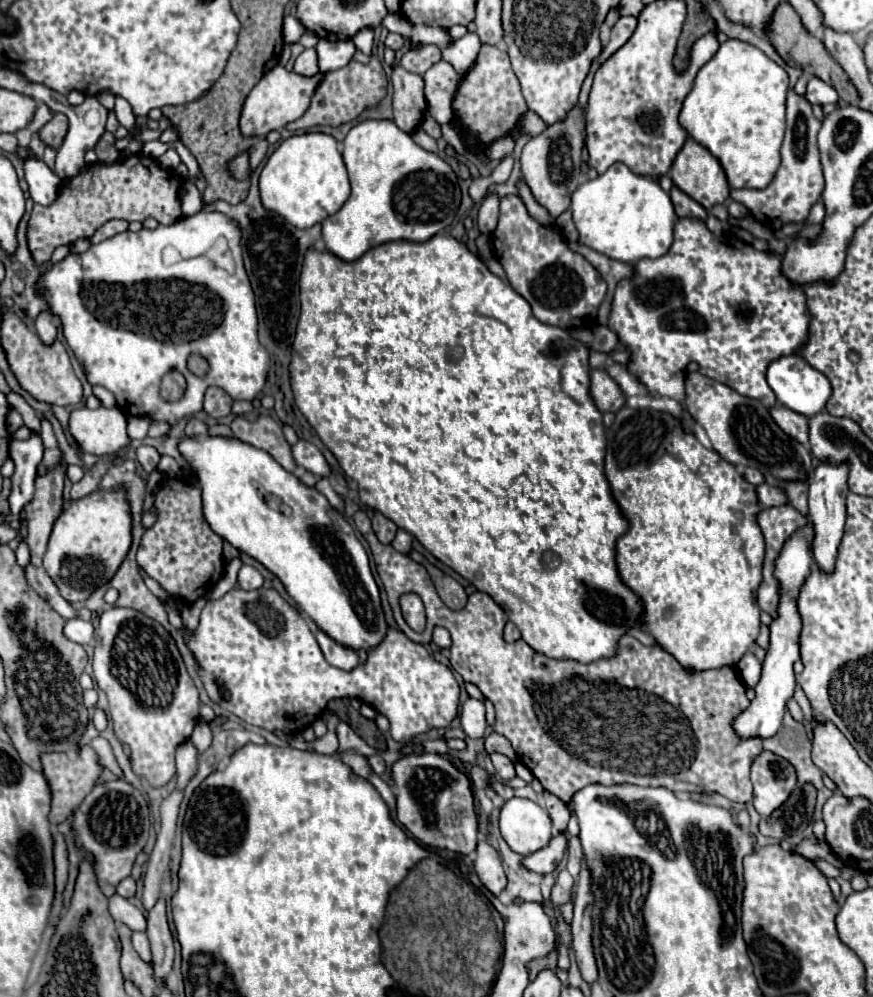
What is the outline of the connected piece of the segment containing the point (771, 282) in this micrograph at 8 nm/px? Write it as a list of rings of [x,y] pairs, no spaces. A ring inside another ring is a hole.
[[[679,218],[679,222],[675,224],[675,240],[669,248],[667,254],[663,254],[661,258],[643,258],[635,264],[635,276],[633,278],[627,278],[627,280],[621,280],[615,288],[615,296],[613,296],[613,302],[611,302],[611,314],[609,314],[609,328],[613,328],[613,332],[619,336],[619,342],[631,350],[631,360],[627,364],[627,370],[637,376],[637,380],[647,388],[647,392],[653,396],[653,398],[673,398],[673,400],[679,400],[683,402],[685,398],[685,368],[691,364],[691,362],[697,362],[699,364],[699,372],[707,378],[713,378],[713,380],[719,380],[721,384],[727,384],[729,388],[735,388],[739,394],[747,396],[747,398],[755,398],[759,400],[763,406],[771,408],[777,404],[775,400],[775,394],[773,390],[769,388],[767,380],[765,380],[765,370],[767,370],[767,364],[781,358],[781,356],[789,356],[793,354],[799,344],[803,344],[807,340],[807,326],[809,326],[809,312],[807,312],[807,304],[805,304],[805,296],[803,296],[803,290],[801,288],[791,288],[789,280],[783,276],[781,272],[781,260],[771,254],[771,252],[759,252],[755,250],[751,244],[743,242],[741,238],[737,238],[735,234],[721,234],[721,236],[715,236],[713,232],[707,230],[705,222],[701,220],[691,220],[691,218]]]

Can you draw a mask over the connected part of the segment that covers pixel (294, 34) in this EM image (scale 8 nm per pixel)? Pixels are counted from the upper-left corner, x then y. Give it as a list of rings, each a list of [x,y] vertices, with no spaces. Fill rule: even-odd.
[[[285,16],[285,24],[283,24],[285,42],[295,42],[303,32],[305,32],[305,28],[295,16]]]

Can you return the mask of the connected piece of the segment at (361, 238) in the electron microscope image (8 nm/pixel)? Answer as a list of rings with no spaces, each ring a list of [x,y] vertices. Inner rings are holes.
[[[363,120],[343,140],[343,160],[351,180],[351,196],[343,208],[323,222],[327,250],[345,262],[395,240],[425,242],[445,230],[459,210],[459,184],[451,166],[399,132],[393,120]]]

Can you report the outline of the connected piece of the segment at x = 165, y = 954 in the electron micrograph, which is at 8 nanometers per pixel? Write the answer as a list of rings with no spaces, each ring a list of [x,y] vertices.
[[[159,898],[157,904],[147,914],[147,936],[151,942],[155,976],[165,980],[173,966],[173,954],[175,954],[173,936],[165,916],[165,898]]]

